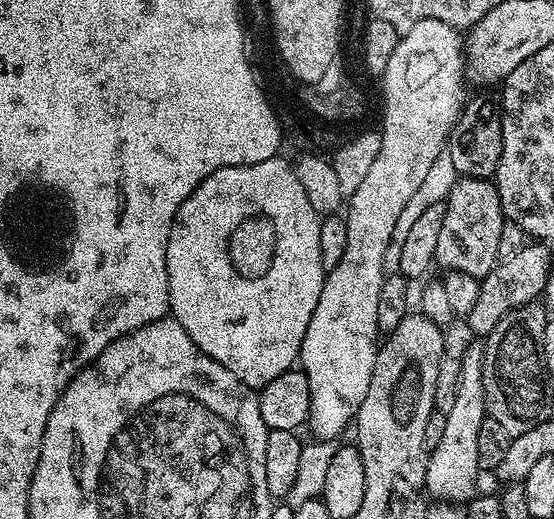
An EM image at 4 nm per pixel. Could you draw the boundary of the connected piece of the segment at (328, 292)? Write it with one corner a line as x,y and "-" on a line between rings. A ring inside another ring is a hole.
423,20
410,26
410,30
401,35
390,58
390,66
386,66
382,74
384,128
380,132
378,158
374,158
366,178
362,178
358,190
354,190
347,201
346,250
342,253
342,262
327,269
322,294
318,294
318,306
314,306
310,326
306,326
306,338
302,338
300,347
298,364
310,382
307,427
312,428
313,437
332,440
347,424
349,427
366,398
366,390
370,390
370,378
374,374
378,351
378,290
382,290
386,275
386,246
390,238
394,238
398,214
402,214
406,202
414,198
415,184
420,184
420,176
429,170
428,165
432,163
433,157
442,151
442,146
447,145
449,133
466,107
464,72
466,76
466,52
462,47
461,33
441,20

